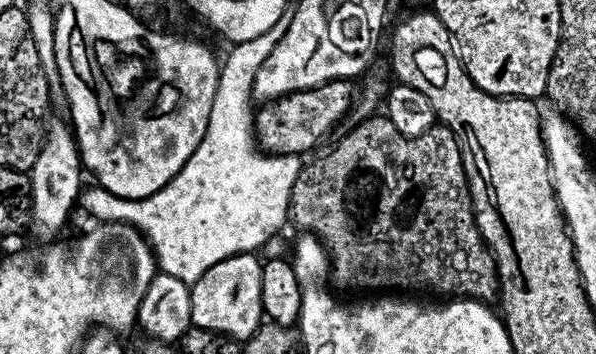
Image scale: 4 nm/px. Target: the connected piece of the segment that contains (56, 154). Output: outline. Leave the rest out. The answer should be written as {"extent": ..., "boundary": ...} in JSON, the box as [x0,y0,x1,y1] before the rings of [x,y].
{"extent":[28,121,83,238],"boundary":[[[50,121],[47,126],[45,143],[41,145],[39,160],[35,160],[32,170],[28,171],[28,189],[31,191],[31,215],[33,214],[33,234],[37,238],[53,238],[65,226],[69,218],[69,209],[77,202],[77,193],[81,190],[81,174],[83,175],[83,163],[79,143],[74,131],[68,125],[61,122]]]}

